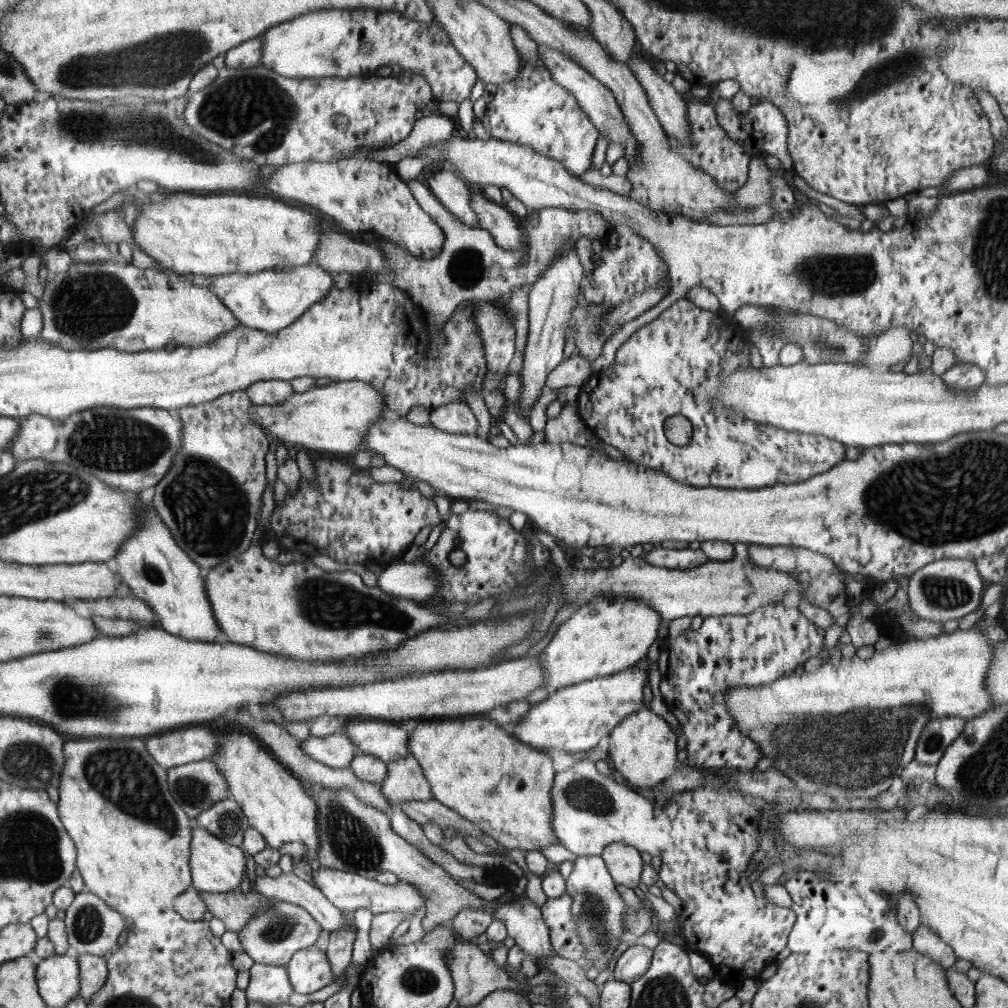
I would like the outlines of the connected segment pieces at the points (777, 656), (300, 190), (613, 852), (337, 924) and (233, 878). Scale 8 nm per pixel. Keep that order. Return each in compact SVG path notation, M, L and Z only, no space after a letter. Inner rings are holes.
M786 594L782 599L782 602L776 602L775 604L769 604L768 606L763 606L752 612L752 614L734 614L726 616L709 616L704 618L698 631L694 631L692 628L686 630L683 635L680 635L674 640L667 640L663 643L666 646L666 650L669 652L671 658L671 672L667 673L665 679L662 680L660 684L661 695L664 704L668 707L668 710L676 716L679 724L680 730L686 736L686 750L687 752L682 756L685 763L690 767L695 767L700 770L700 773L710 774L710 775L737 775L738 773L749 772L752 770L758 770L756 768L756 763L760 758L763 757L763 752L759 747L757 742L754 742L748 735L745 735L741 728L737 725L737 720L731 715L728 705L725 703L725 692L729 686L764 686L765 684L770 684L775 680L778 680L781 676L785 674L791 674L795 671L795 668L799 664L803 664L812 658L820 654L820 650L824 647L824 632L822 628L818 628L814 623L810 622L805 615L801 613L798 609L800 604L801 596L798 594Z
M358 156L340 159L336 162L306 162L292 163L272 167L265 174L264 192L274 192L282 198L298 200L320 209L320 212L334 218L338 226L344 228L350 235L357 237L373 232L386 238L395 248L405 250L412 258L434 259L442 250L445 243L444 231L434 222L434 219L418 204L411 193L407 182L396 174L395 165L375 160L360 159Z
M614 842L604 848L601 858L615 884L632 890L638 887L644 864L640 851L628 844Z
M282 873L278 878L270 878L267 875L256 877L254 891L268 899L290 902L290 904L302 906L324 930L328 930L329 932L339 931L342 927L352 927L356 931L352 919L346 913L336 908L317 887L312 886L310 882L295 876L293 873Z
M196 824L195 833L192 834L192 878L194 889L198 892L224 893L232 892L244 878L246 870L246 856L240 848L230 843L224 843L222 839L215 838L204 827Z

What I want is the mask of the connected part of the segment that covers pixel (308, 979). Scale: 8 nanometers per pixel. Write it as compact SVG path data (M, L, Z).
M315 944L295 952L284 968L293 989L303 995L330 986L339 978L339 976L332 976L327 954Z

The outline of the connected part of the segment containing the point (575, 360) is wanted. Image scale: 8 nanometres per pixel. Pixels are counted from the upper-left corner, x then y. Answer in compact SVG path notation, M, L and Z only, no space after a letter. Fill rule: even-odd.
M575 353L575 355L564 360L563 364L556 366L548 374L545 384L552 390L571 385L581 388L592 376L592 366L590 366L590 363L590 361Z

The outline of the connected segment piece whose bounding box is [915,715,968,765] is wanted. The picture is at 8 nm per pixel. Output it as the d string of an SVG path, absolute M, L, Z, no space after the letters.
M950 715L930 719L919 735L915 759L922 764L937 765L946 748L963 733L967 721Z

